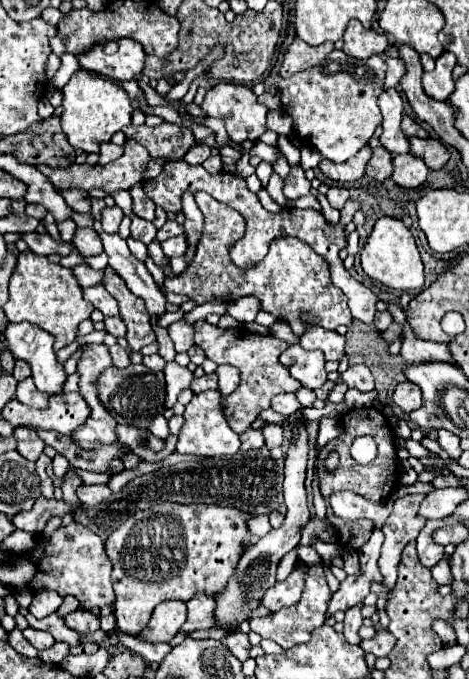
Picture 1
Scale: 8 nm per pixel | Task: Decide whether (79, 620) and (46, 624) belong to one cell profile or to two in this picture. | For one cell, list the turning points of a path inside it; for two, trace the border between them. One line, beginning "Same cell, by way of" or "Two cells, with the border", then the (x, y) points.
Two cells, with the border (64, 618), (64, 622), (71, 629), (75, 629), (75, 631), (79, 632), (81, 635)

